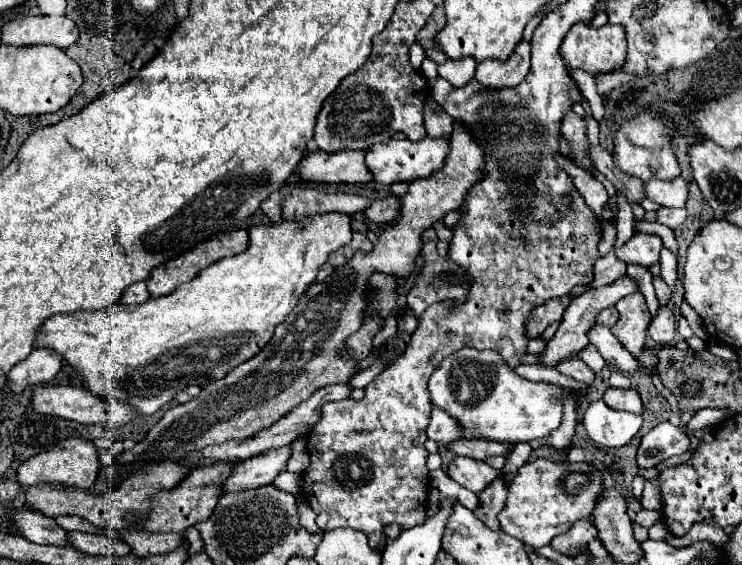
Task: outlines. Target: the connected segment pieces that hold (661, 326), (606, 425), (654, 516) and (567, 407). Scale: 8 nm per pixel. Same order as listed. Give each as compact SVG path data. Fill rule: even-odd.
M660 307L656 317L650 323L648 335L658 343L658 345L670 345L674 343L676 337L676 319L670 307Z
M594 401L586 409L584 427L588 437L604 447L624 447L642 427L642 415L614 411L604 401Z
M641 509L635 516L634 523L650 528L656 521L661 519L660 512L656 510Z
M566 393L566 397L562 397L562 401L564 401L562 425L554 433L550 433L546 439L529 441L533 449L542 447L542 445L552 445L556 449L570 447L570 441L572 441L572 435L574 435L574 427L576 427L576 399L574 399L572 393Z

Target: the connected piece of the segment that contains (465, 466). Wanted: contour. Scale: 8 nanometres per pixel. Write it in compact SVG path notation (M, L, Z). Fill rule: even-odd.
M454 457L448 465L448 475L468 491L478 495L482 489L486 489L486 485L490 485L490 481L494 481L494 477L498 477L498 471L482 461Z

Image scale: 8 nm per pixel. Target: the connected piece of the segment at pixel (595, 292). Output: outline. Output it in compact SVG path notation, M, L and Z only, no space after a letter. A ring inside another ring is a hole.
M626 275L626 277L620 277L616 283L612 283L612 285L608 285L608 287L590 289L590 291L578 295L578 297L570 303L570 307L566 309L564 321L562 321L560 329L558 329L556 335L548 341L548 345L546 345L546 349L544 349L544 357L542 357L540 363L544 363L544 365L558 365L560 361L568 359L570 355L576 355L582 347L588 345L586 333L588 333L590 325L596 321L598 311L602 311L602 309L606 309L606 307L614 307L618 299L622 299L624 295L630 295L630 293L634 293L634 291L638 291L638 287L636 287L634 279Z

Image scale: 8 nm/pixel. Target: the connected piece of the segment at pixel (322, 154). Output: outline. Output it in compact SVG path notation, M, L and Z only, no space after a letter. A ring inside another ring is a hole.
M314 151L302 159L300 175L306 181L320 183L366 183L372 177L362 157L366 157L366 151Z

